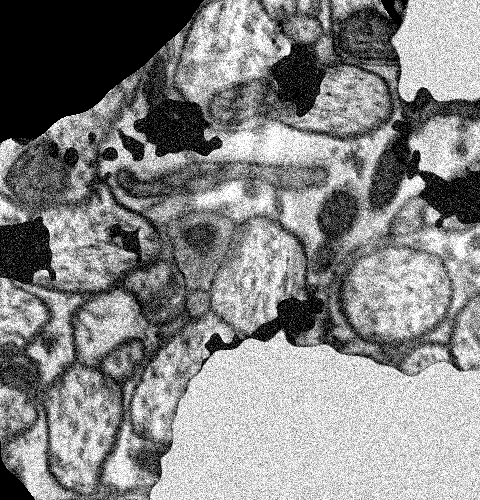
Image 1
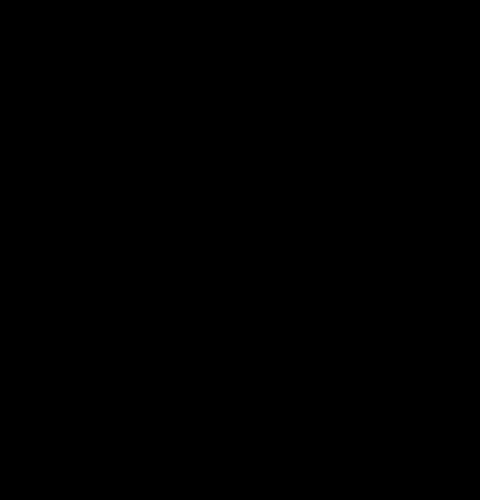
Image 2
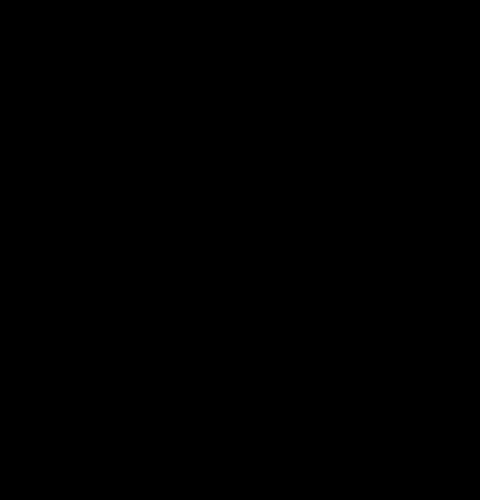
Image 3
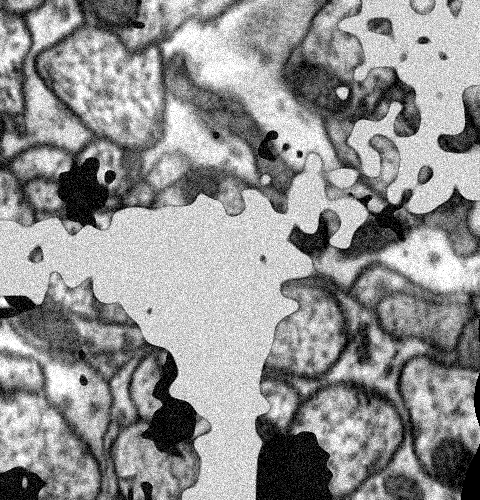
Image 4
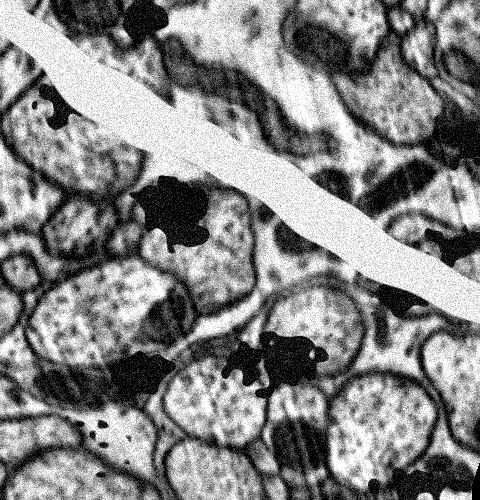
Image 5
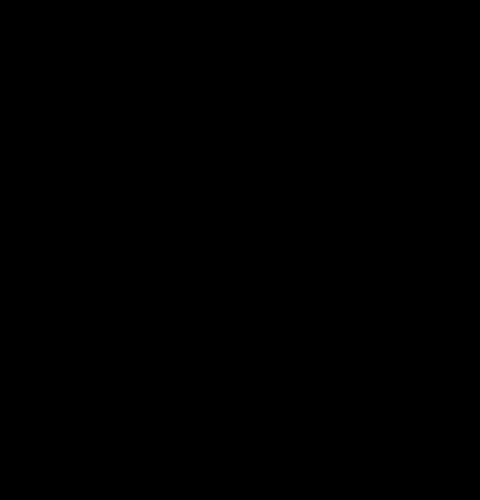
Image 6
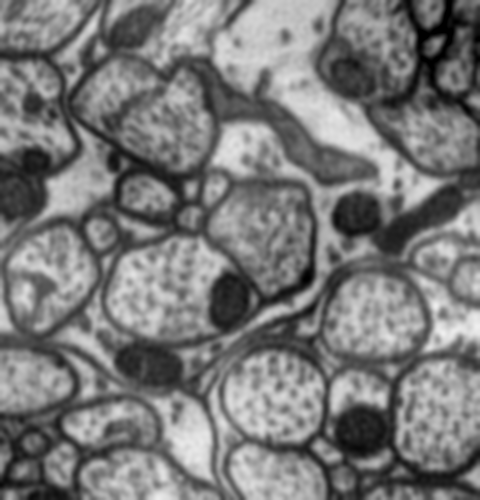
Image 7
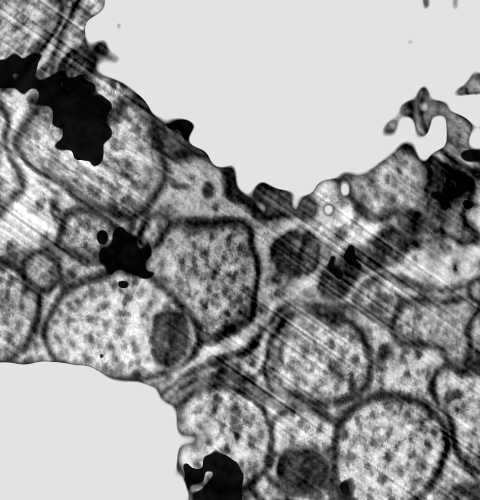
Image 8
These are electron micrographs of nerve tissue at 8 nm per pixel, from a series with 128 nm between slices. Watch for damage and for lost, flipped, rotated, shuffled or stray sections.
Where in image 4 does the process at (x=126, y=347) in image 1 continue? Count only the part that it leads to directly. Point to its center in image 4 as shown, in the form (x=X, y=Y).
(x=44, y=196)

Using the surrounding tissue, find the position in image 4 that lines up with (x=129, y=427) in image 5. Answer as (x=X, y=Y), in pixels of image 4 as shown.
(x=92, y=398)

